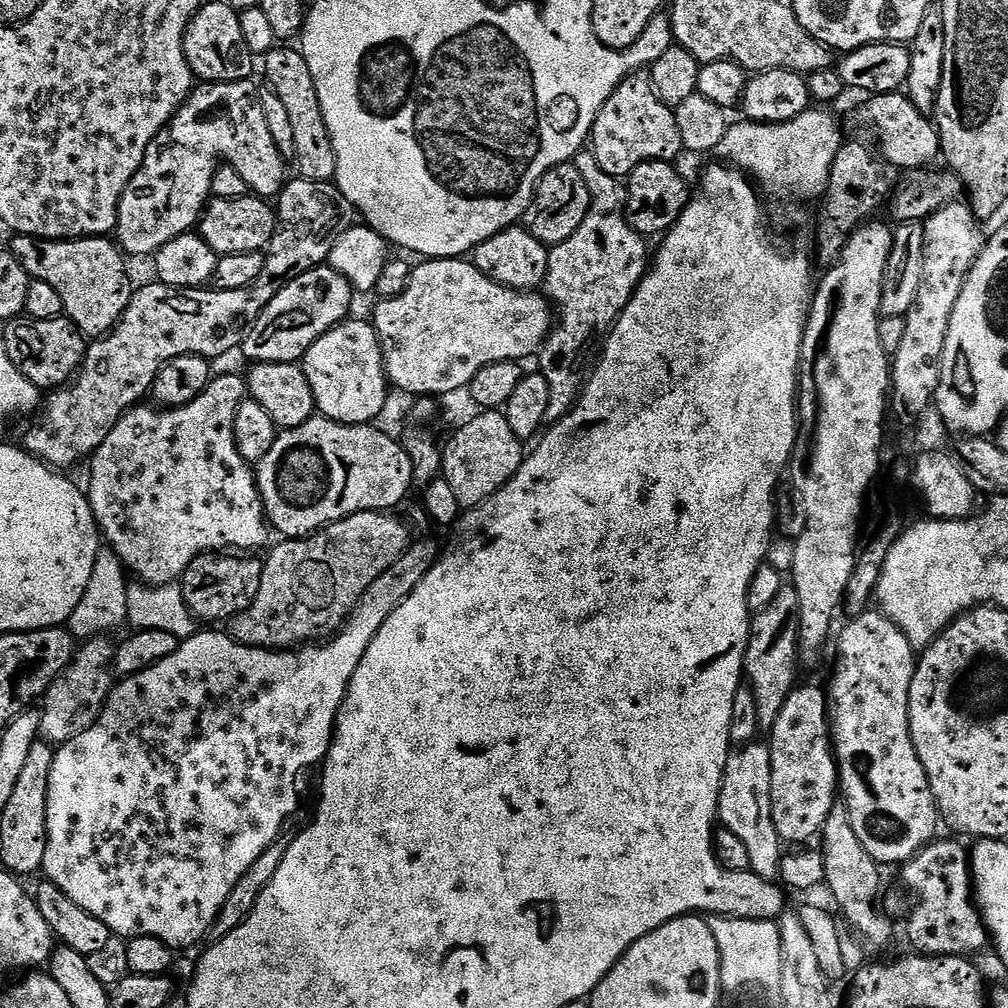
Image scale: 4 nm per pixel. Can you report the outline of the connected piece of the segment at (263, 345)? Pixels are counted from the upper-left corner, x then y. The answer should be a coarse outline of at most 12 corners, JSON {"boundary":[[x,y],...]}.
{"boundary":[[327,266],[274,294],[244,335],[257,364],[303,361],[349,315],[354,289]]}

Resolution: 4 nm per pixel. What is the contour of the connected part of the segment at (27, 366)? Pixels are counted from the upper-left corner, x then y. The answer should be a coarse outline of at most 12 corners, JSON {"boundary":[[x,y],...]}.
{"boundary":[[64,316],[10,320],[6,354],[36,388],[65,387],[86,337]]}

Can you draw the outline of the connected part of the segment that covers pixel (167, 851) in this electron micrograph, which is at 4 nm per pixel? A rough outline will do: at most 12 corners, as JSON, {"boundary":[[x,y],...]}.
{"boundary":[[409,543],[327,642],[200,630],[55,749],[43,875],[211,933],[281,839]]}

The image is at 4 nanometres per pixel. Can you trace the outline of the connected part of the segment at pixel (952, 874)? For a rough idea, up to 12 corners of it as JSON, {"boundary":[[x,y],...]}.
{"boundary":[[933,840],[904,861],[921,956],[971,957],[990,944],[970,852]]}

